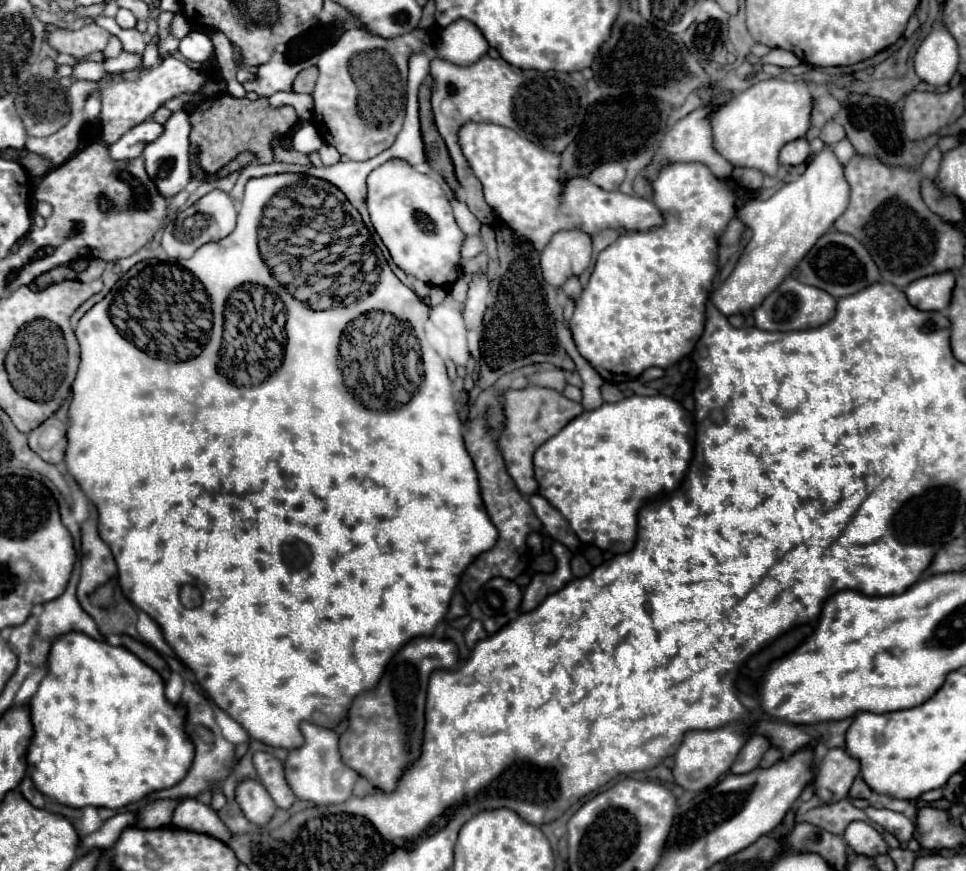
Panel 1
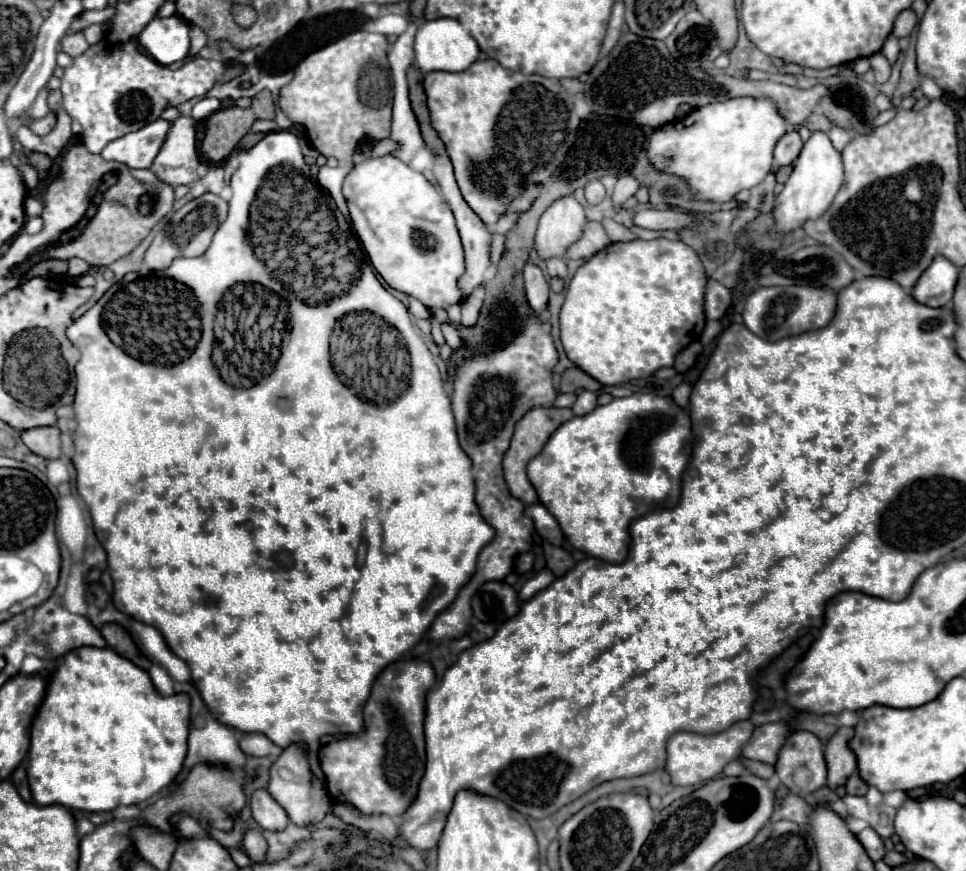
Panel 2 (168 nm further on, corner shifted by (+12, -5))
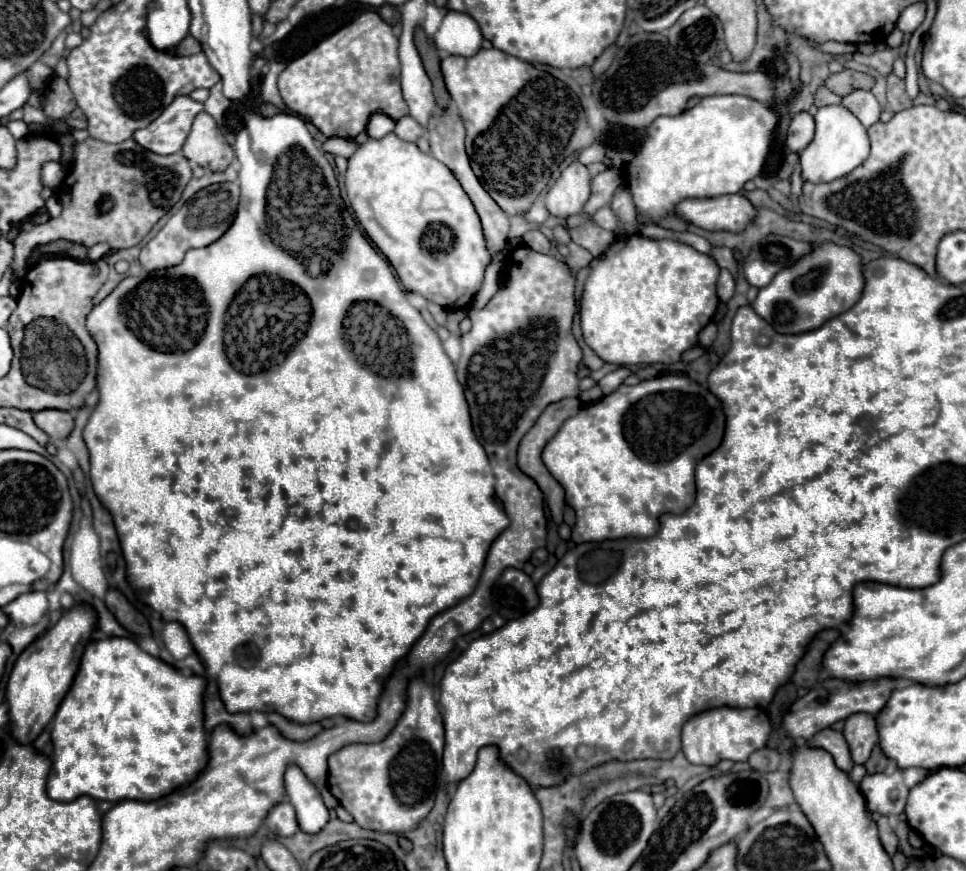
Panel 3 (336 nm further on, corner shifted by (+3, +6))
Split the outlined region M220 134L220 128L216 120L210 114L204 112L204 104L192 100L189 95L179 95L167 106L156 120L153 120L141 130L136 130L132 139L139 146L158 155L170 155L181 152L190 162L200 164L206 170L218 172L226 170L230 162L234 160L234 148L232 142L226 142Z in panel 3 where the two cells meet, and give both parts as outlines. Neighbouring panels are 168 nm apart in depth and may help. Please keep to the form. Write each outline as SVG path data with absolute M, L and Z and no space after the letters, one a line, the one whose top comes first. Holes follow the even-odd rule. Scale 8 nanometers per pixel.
M189 95L176 96L149 126L136 130L132 139L158 155L177 154L190 135L194 118L203 111L202 102L192 100Z
M200 112L193 120L181 153L190 162L196 162L206 170L226 170L234 160L234 148L232 142L224 140L225 136L220 134L220 128L210 114Z

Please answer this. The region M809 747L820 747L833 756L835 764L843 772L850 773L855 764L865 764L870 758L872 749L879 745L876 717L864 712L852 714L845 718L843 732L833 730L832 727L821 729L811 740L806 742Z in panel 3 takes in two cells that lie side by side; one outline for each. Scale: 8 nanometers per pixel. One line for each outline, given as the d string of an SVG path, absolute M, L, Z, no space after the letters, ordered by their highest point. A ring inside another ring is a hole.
M862 712L845 718L843 734L855 764L865 764L872 749L879 745L876 717L872 714Z
M832 727L821 729L806 743L809 747L820 747L827 751L833 756L836 766L843 772L850 773L855 766L848 742L841 731L833 730Z

